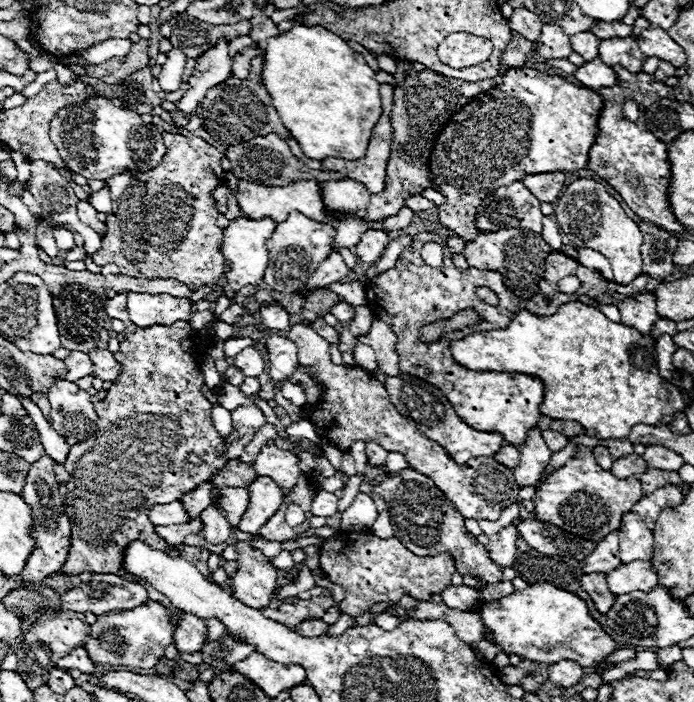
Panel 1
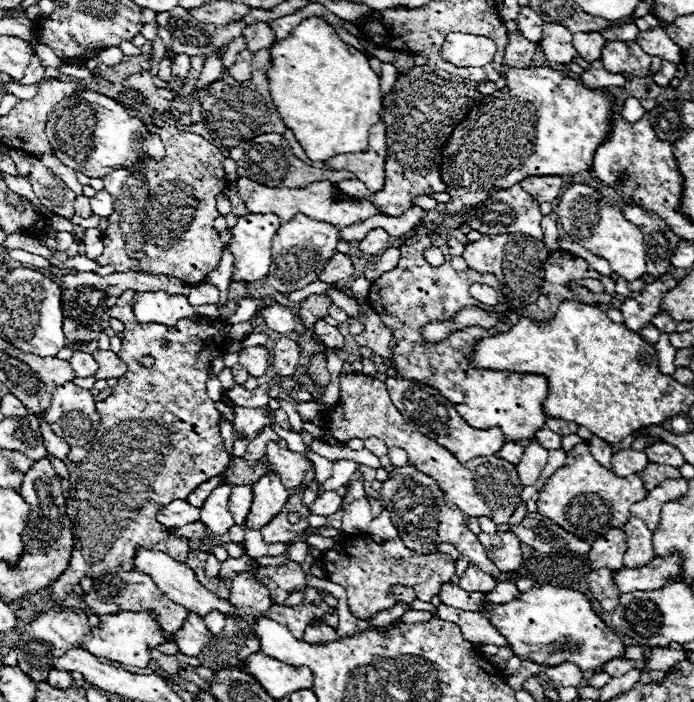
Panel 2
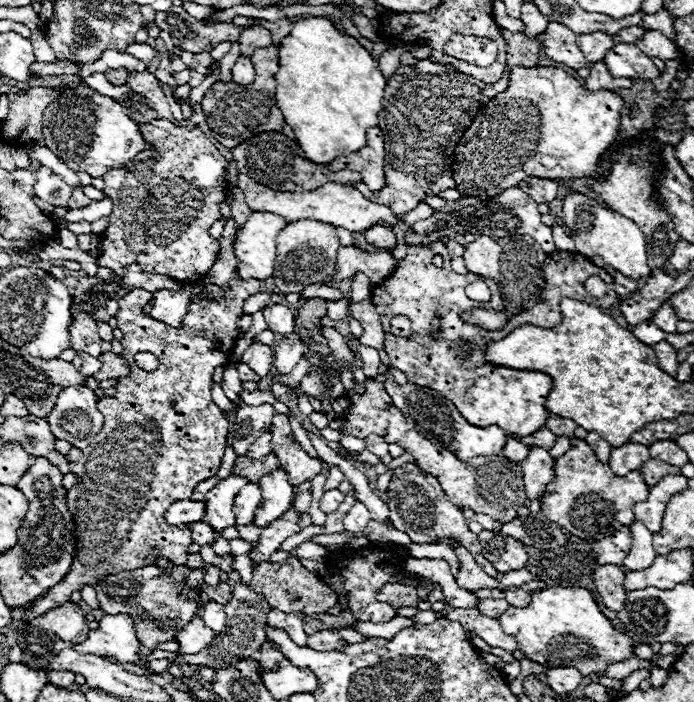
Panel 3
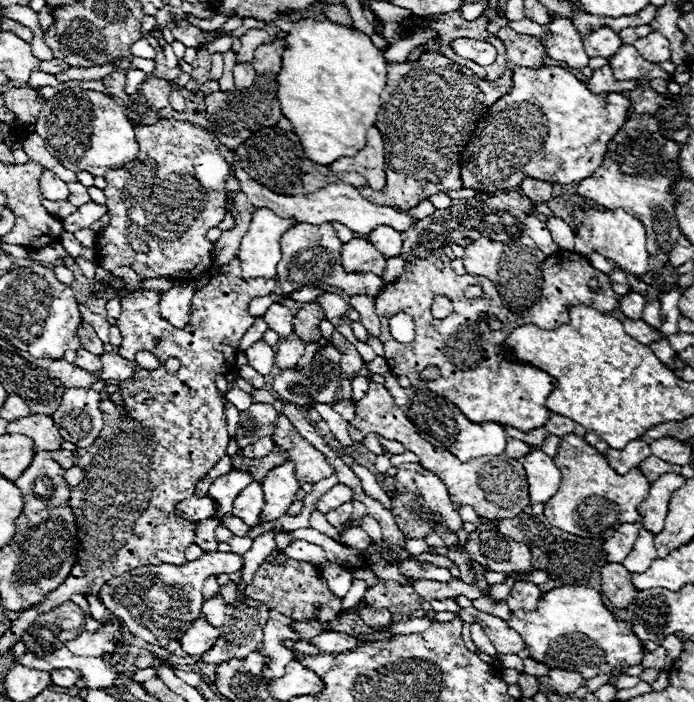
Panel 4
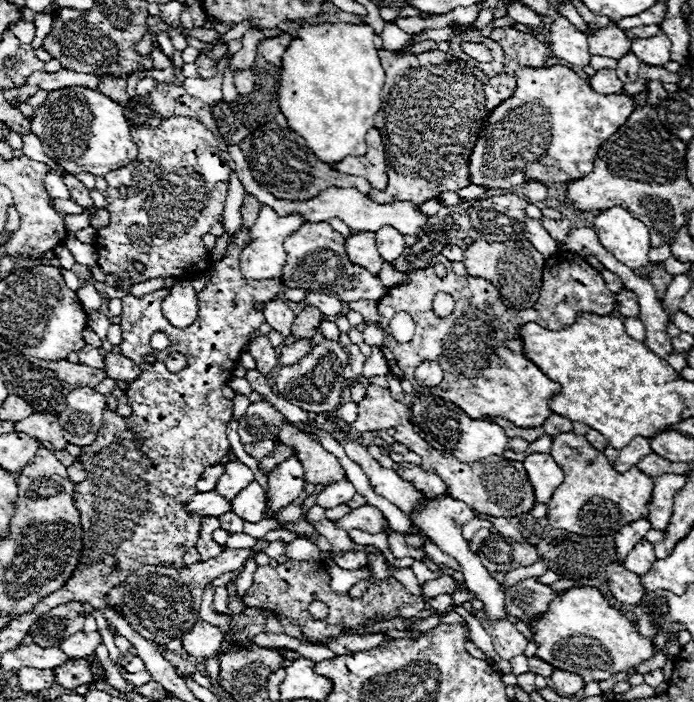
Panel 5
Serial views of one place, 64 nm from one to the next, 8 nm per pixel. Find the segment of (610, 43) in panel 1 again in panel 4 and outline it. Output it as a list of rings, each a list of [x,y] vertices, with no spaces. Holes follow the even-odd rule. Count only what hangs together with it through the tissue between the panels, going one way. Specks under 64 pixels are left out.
[[[624,44],[620,52],[610,58],[610,68],[618,80],[652,80],[652,78],[672,80],[672,74],[668,74],[666,70],[662,70],[652,62],[646,62],[630,44]]]

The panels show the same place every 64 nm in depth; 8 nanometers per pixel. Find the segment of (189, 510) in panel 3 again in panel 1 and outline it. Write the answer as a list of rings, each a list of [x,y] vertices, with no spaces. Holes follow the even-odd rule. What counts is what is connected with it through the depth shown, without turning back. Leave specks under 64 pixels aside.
[[[180,500],[170,504],[160,504],[150,510],[150,520],[154,526],[170,526],[170,524],[186,524],[190,522],[190,516]]]

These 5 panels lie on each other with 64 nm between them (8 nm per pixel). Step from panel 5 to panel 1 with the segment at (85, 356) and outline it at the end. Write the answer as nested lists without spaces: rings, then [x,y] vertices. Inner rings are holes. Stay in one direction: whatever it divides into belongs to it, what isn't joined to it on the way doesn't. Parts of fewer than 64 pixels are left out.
[[[78,350],[70,352],[70,356],[68,356],[64,362],[66,362],[66,366],[68,366],[68,374],[66,374],[64,378],[68,378],[70,382],[76,382],[76,380],[82,378],[82,376],[88,376],[88,374],[92,374],[92,370],[94,370],[92,360],[88,358],[88,354],[78,352]]]

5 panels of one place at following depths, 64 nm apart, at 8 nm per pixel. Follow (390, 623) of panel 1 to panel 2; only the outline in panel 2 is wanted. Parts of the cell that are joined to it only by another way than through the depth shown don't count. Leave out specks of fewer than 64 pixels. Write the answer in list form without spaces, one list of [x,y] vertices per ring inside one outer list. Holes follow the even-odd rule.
[[[408,610],[400,618],[392,622],[392,624],[398,625],[400,622],[404,623],[416,623],[426,622],[433,617],[432,613],[428,611]]]

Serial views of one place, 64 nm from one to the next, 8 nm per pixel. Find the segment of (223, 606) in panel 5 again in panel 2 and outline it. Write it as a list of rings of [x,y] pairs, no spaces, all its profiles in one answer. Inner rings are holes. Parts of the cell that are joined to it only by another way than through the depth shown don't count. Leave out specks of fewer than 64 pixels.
[[[210,610],[204,616],[204,622],[206,622],[208,630],[212,632],[212,636],[216,636],[216,634],[220,634],[224,630],[224,614],[218,614],[218,610]]]

